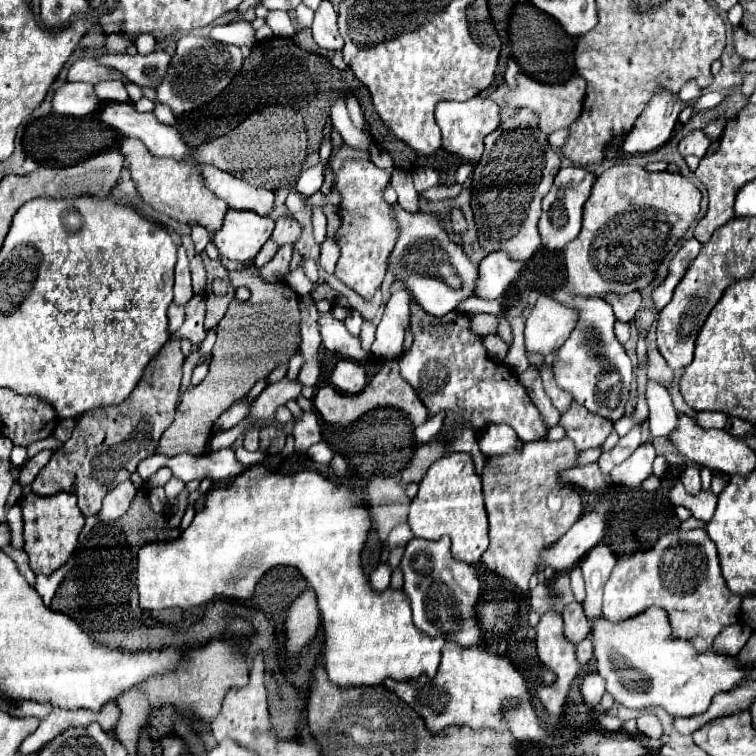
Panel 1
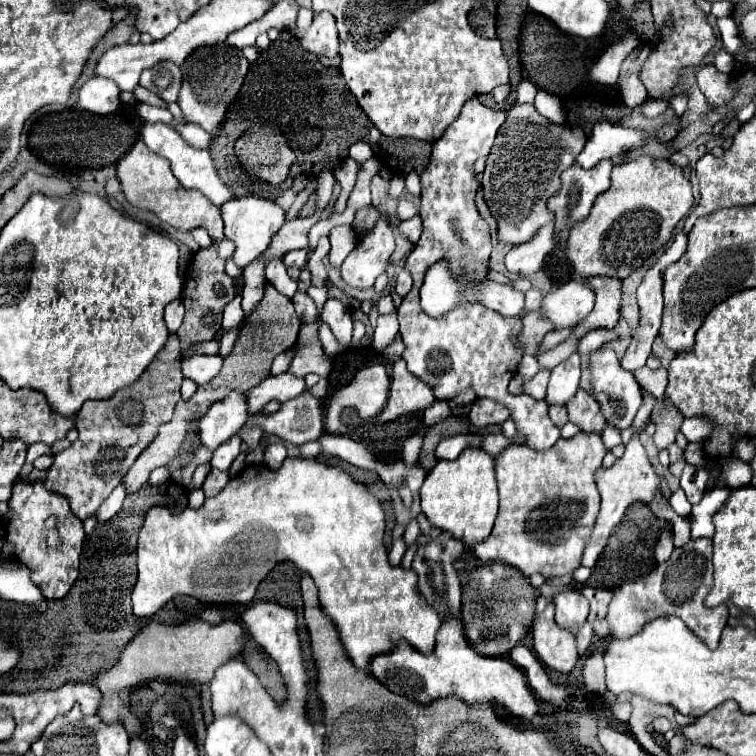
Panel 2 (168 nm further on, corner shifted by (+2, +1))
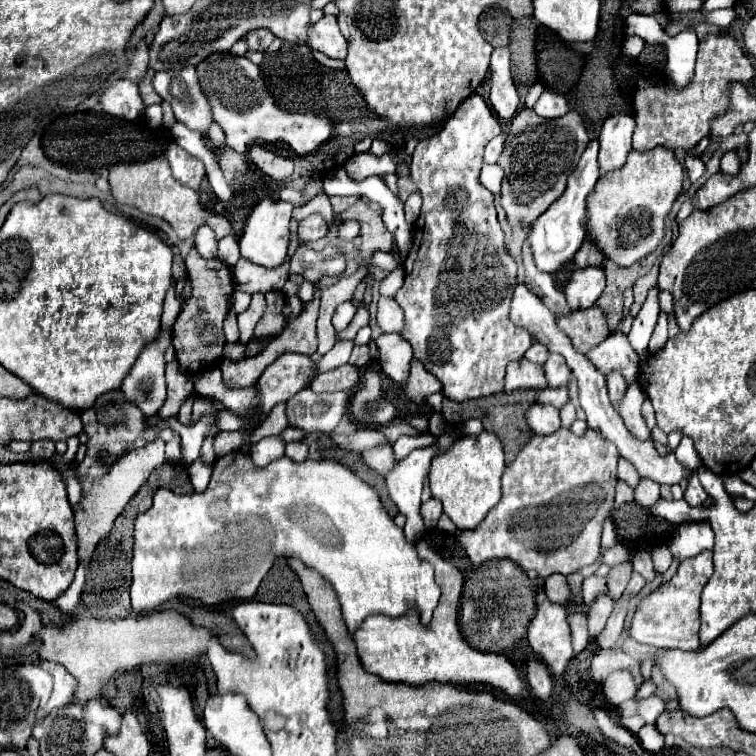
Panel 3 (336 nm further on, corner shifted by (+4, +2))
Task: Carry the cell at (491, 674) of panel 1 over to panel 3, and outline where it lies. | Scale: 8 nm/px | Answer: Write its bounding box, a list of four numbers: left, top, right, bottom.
[354,540,474,686]

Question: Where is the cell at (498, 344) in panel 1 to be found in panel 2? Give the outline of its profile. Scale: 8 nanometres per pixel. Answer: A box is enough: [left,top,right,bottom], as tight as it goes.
[518,355,538,381]

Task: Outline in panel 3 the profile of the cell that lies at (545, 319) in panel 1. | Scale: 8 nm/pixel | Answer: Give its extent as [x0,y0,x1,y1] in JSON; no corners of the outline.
[566,266,606,310]

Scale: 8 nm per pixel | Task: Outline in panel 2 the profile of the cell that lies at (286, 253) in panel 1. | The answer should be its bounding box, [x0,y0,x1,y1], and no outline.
[284,249,308,267]

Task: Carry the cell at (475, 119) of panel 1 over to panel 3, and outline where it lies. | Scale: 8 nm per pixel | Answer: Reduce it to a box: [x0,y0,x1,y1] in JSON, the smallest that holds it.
[396,96,532,402]

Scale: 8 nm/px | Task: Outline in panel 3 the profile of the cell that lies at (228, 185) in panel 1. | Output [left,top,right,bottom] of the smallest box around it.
[166,144,204,190]

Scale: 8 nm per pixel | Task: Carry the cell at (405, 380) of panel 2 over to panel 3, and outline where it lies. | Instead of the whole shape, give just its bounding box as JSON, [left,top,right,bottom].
[404,360,442,402]

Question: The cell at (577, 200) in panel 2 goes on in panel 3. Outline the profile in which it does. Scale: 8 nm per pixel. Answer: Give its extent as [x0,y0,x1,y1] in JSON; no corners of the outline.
[600,112,634,174]

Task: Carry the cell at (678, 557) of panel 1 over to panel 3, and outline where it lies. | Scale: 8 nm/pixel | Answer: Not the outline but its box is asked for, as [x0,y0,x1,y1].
[630,552,714,650]

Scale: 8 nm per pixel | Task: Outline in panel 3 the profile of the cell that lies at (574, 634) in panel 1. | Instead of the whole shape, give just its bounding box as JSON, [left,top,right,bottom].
[544,574,570,604]

